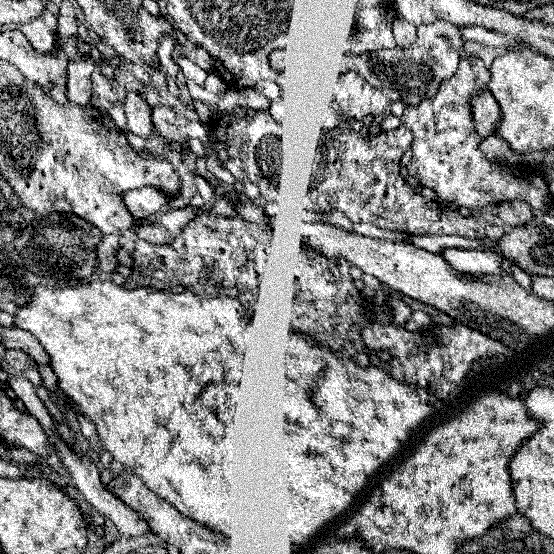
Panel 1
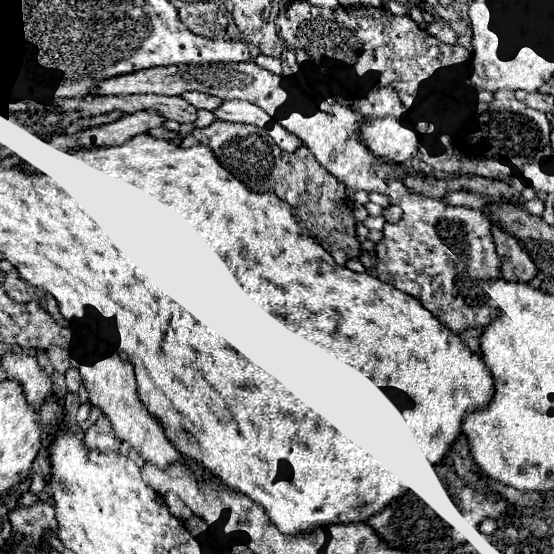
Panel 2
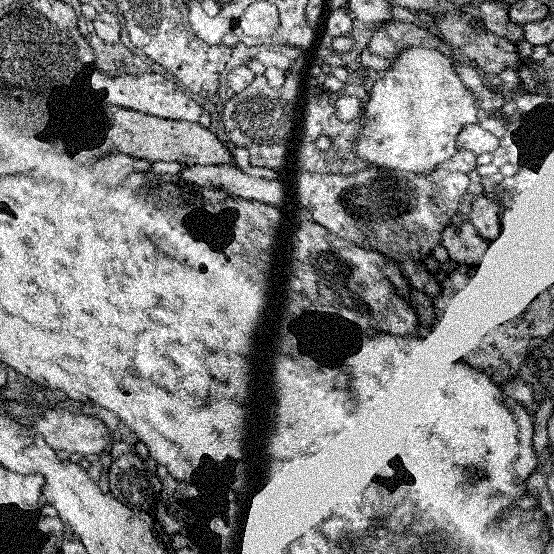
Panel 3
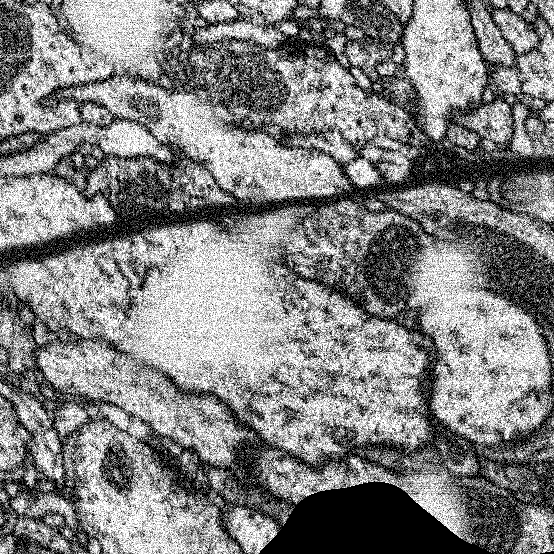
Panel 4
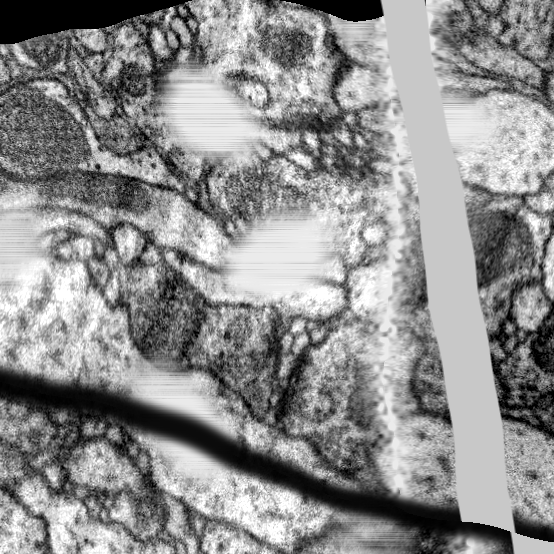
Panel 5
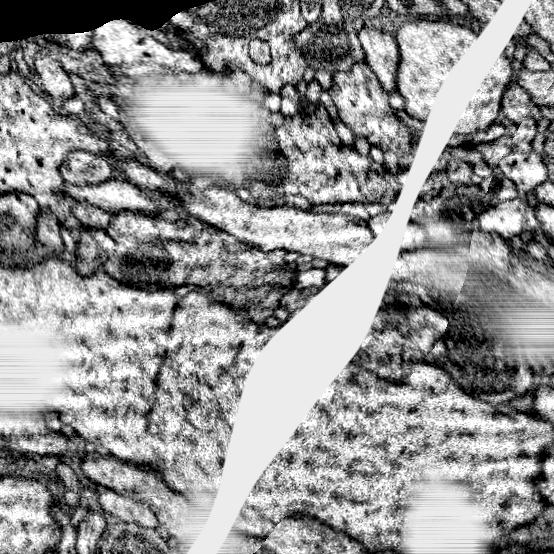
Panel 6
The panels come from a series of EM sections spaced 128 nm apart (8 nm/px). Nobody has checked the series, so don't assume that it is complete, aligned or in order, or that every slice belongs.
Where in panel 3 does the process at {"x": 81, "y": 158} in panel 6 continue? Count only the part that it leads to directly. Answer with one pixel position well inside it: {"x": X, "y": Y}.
{"x": 113, "y": 169}

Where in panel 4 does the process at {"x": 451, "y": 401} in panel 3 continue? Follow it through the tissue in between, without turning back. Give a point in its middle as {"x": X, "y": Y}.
{"x": 493, "y": 377}

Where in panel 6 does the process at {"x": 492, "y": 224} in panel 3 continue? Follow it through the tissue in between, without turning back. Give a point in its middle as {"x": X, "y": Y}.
{"x": 527, "y": 168}

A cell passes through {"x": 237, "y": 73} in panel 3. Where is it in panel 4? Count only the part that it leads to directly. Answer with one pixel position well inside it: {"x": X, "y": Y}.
{"x": 219, "y": 11}

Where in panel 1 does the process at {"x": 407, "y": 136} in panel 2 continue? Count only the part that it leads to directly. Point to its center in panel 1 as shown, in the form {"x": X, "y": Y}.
{"x": 470, "y": 263}

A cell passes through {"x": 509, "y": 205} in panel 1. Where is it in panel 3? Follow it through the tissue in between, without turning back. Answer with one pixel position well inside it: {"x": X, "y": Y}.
{"x": 464, "y": 162}

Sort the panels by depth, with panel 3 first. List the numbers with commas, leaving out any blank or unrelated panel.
3, 5, 2, 4, 6, 1

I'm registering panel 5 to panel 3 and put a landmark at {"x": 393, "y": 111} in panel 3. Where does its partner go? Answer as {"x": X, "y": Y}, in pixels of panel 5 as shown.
{"x": 480, "y": 154}

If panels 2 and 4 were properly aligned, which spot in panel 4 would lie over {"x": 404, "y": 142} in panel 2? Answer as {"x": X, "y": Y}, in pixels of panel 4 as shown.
{"x": 348, "y": 180}

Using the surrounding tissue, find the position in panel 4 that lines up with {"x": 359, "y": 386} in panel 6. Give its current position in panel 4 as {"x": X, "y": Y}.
{"x": 299, "y": 285}

